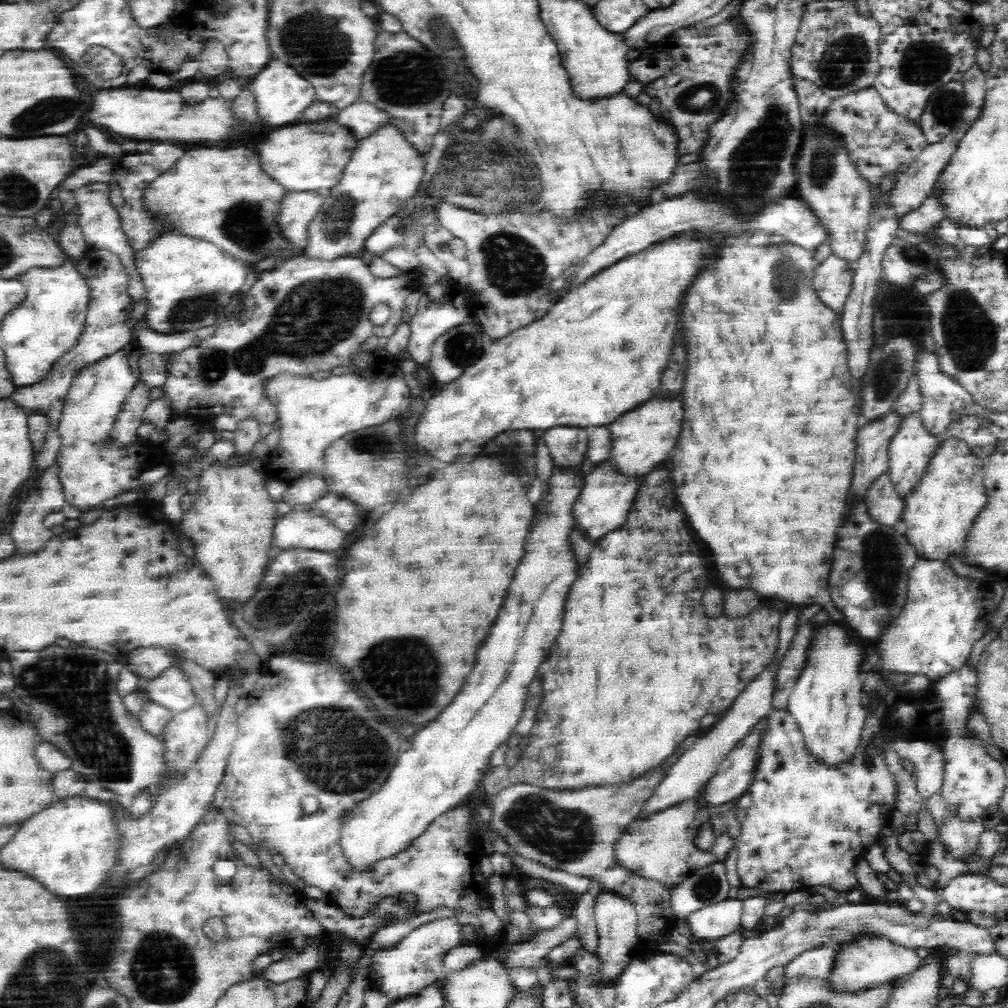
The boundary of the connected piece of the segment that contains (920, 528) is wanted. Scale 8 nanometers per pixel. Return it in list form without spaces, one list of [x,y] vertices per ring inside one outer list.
[[[952,437],[938,443],[920,480],[903,496],[901,520],[906,526],[905,537],[920,558],[948,562],[944,560],[946,552],[961,548],[969,526],[986,502],[982,484],[983,459],[972,453],[966,441]]]

